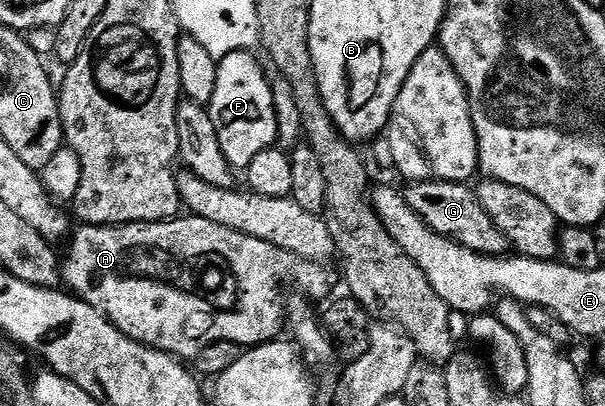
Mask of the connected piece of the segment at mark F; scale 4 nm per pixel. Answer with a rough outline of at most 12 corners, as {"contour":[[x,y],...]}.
{"contour":[[249,51],[219,61],[207,106],[237,171],[278,144],[271,77]]}

